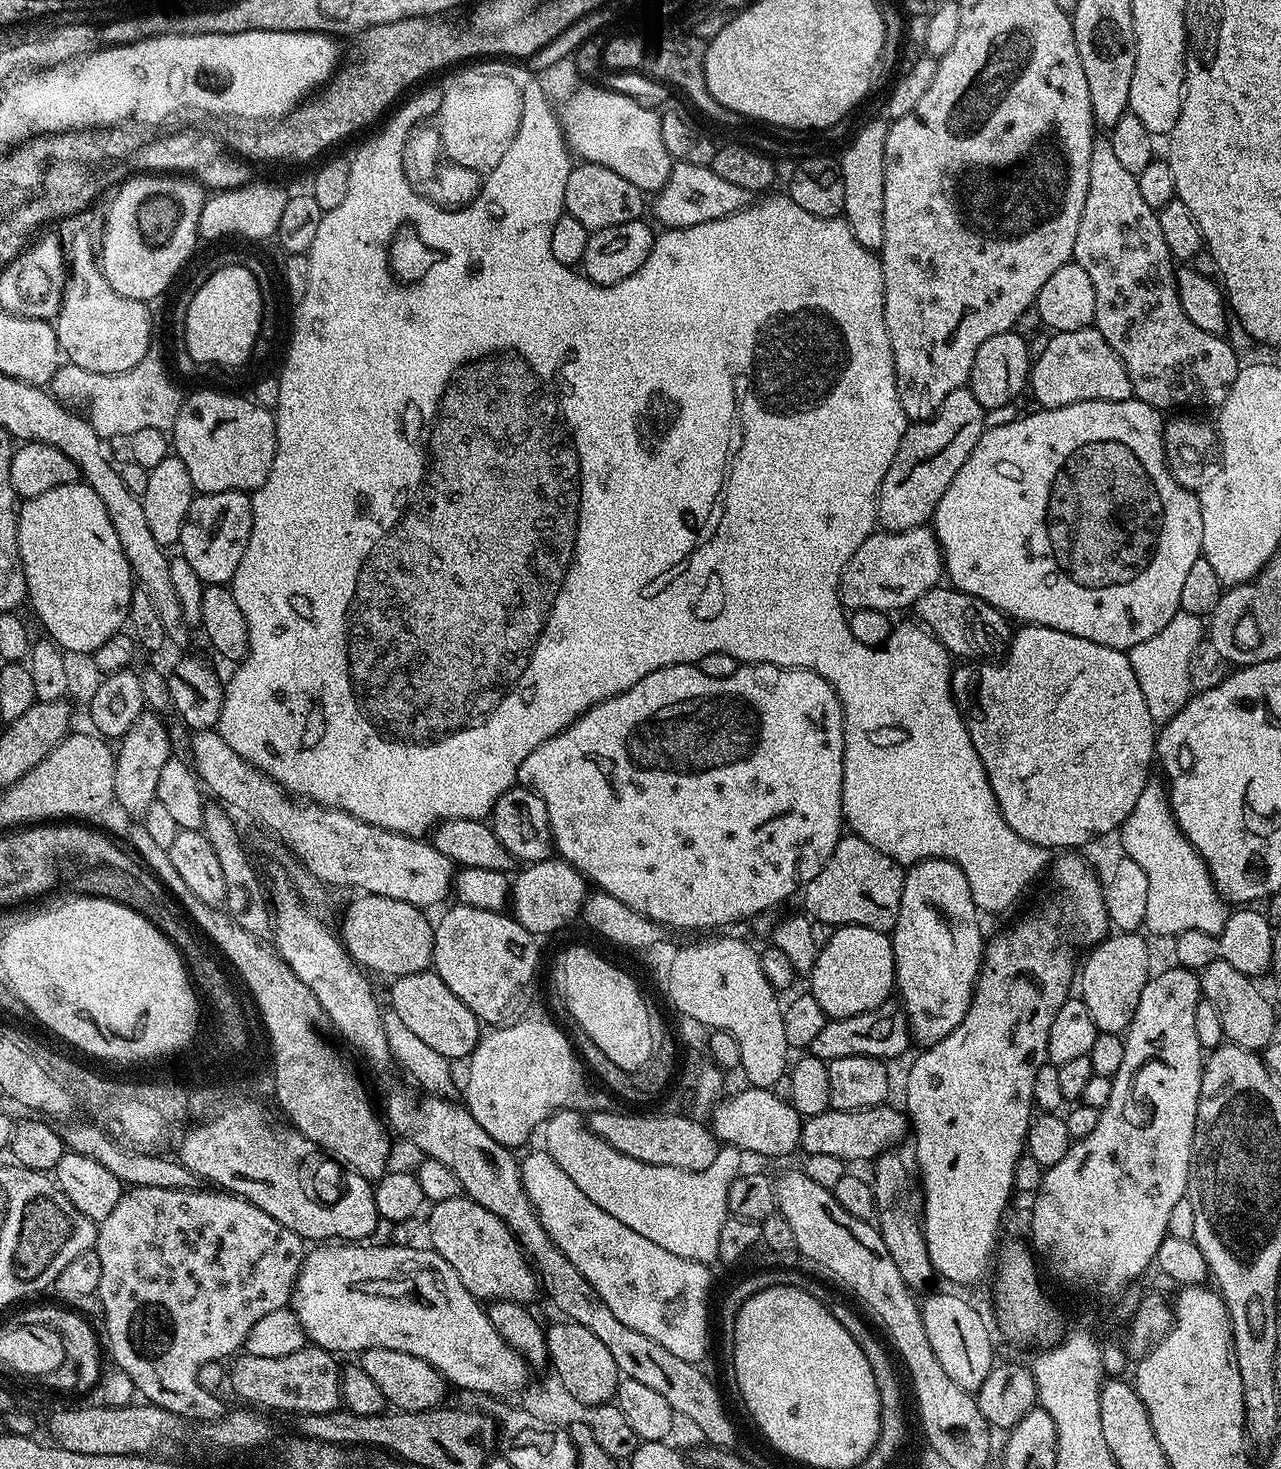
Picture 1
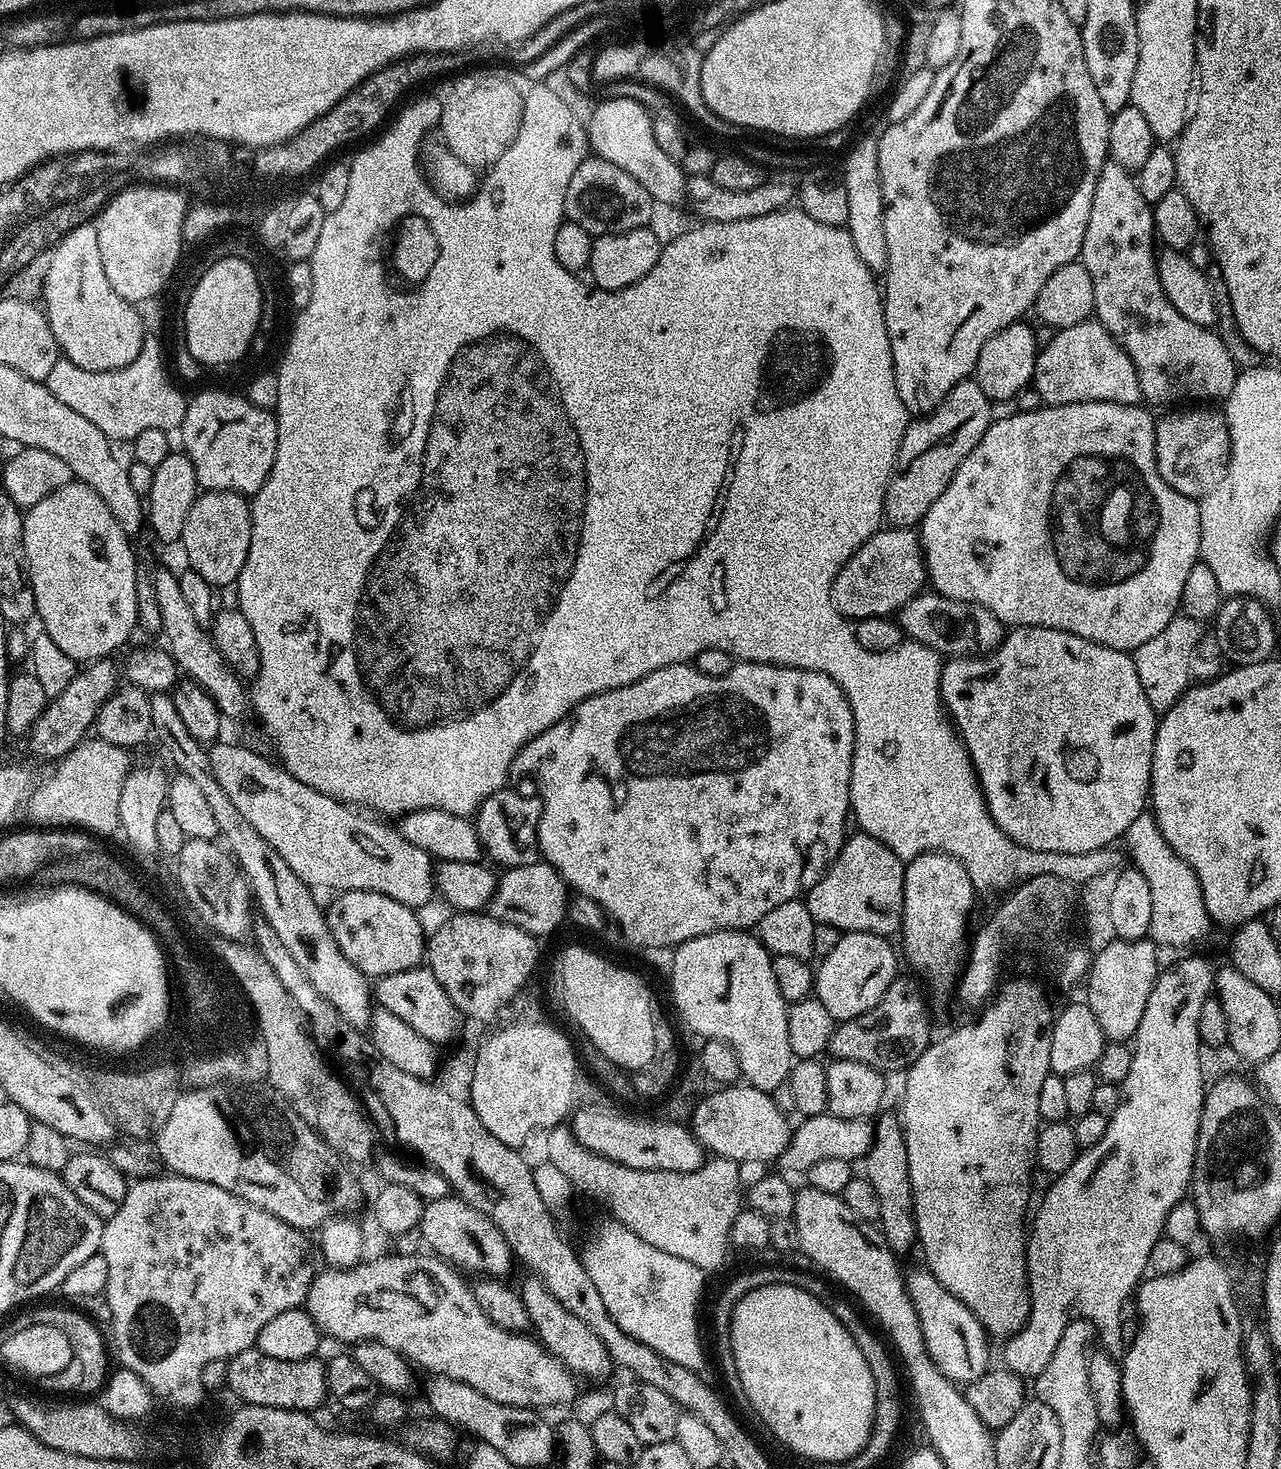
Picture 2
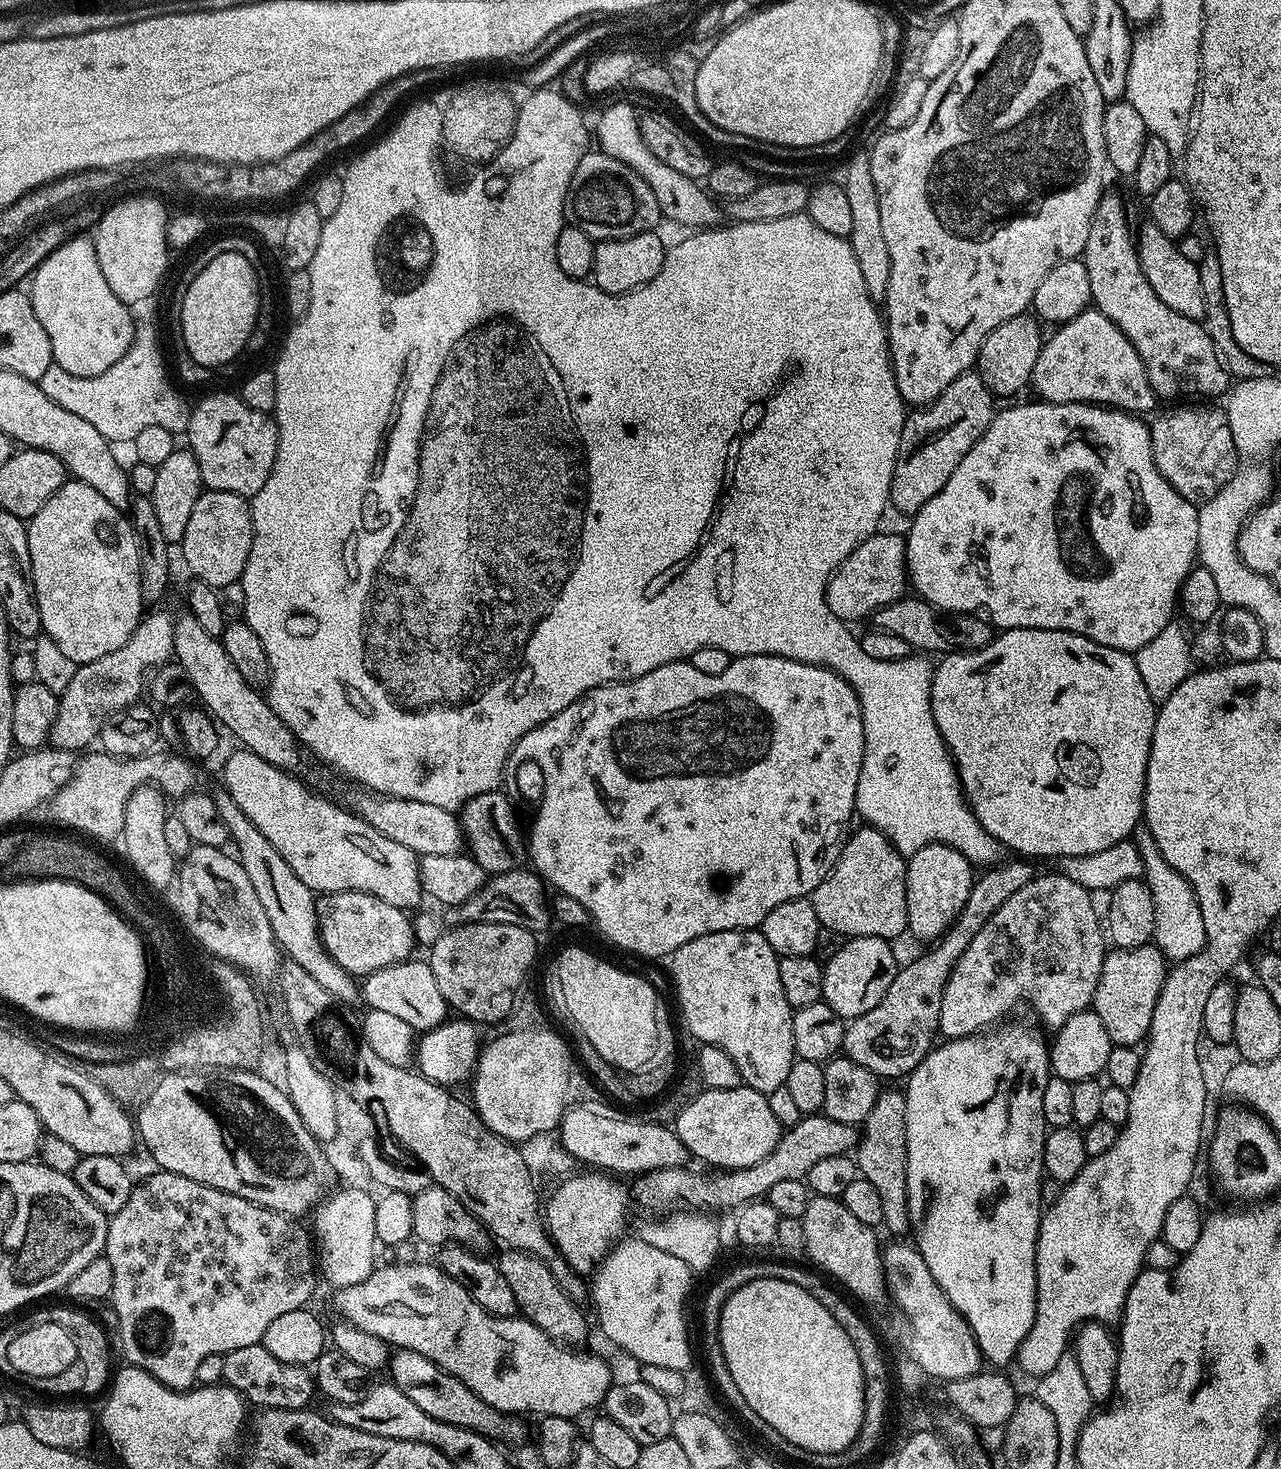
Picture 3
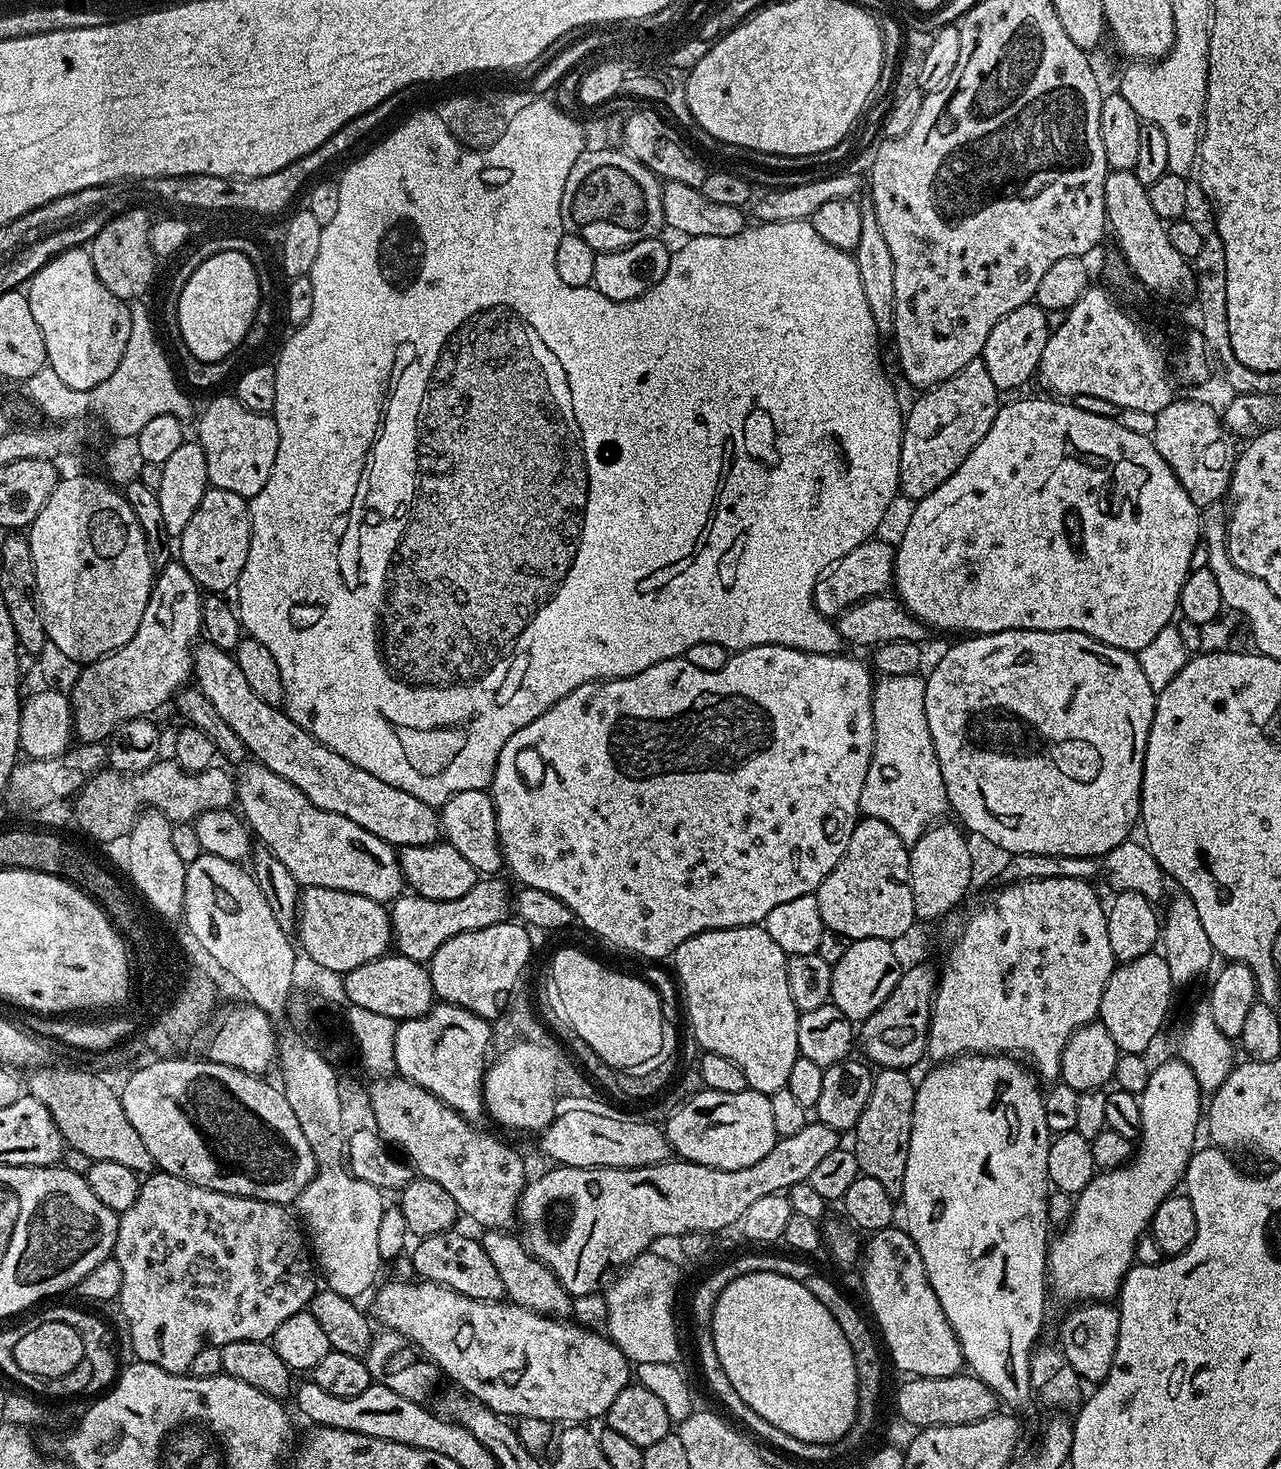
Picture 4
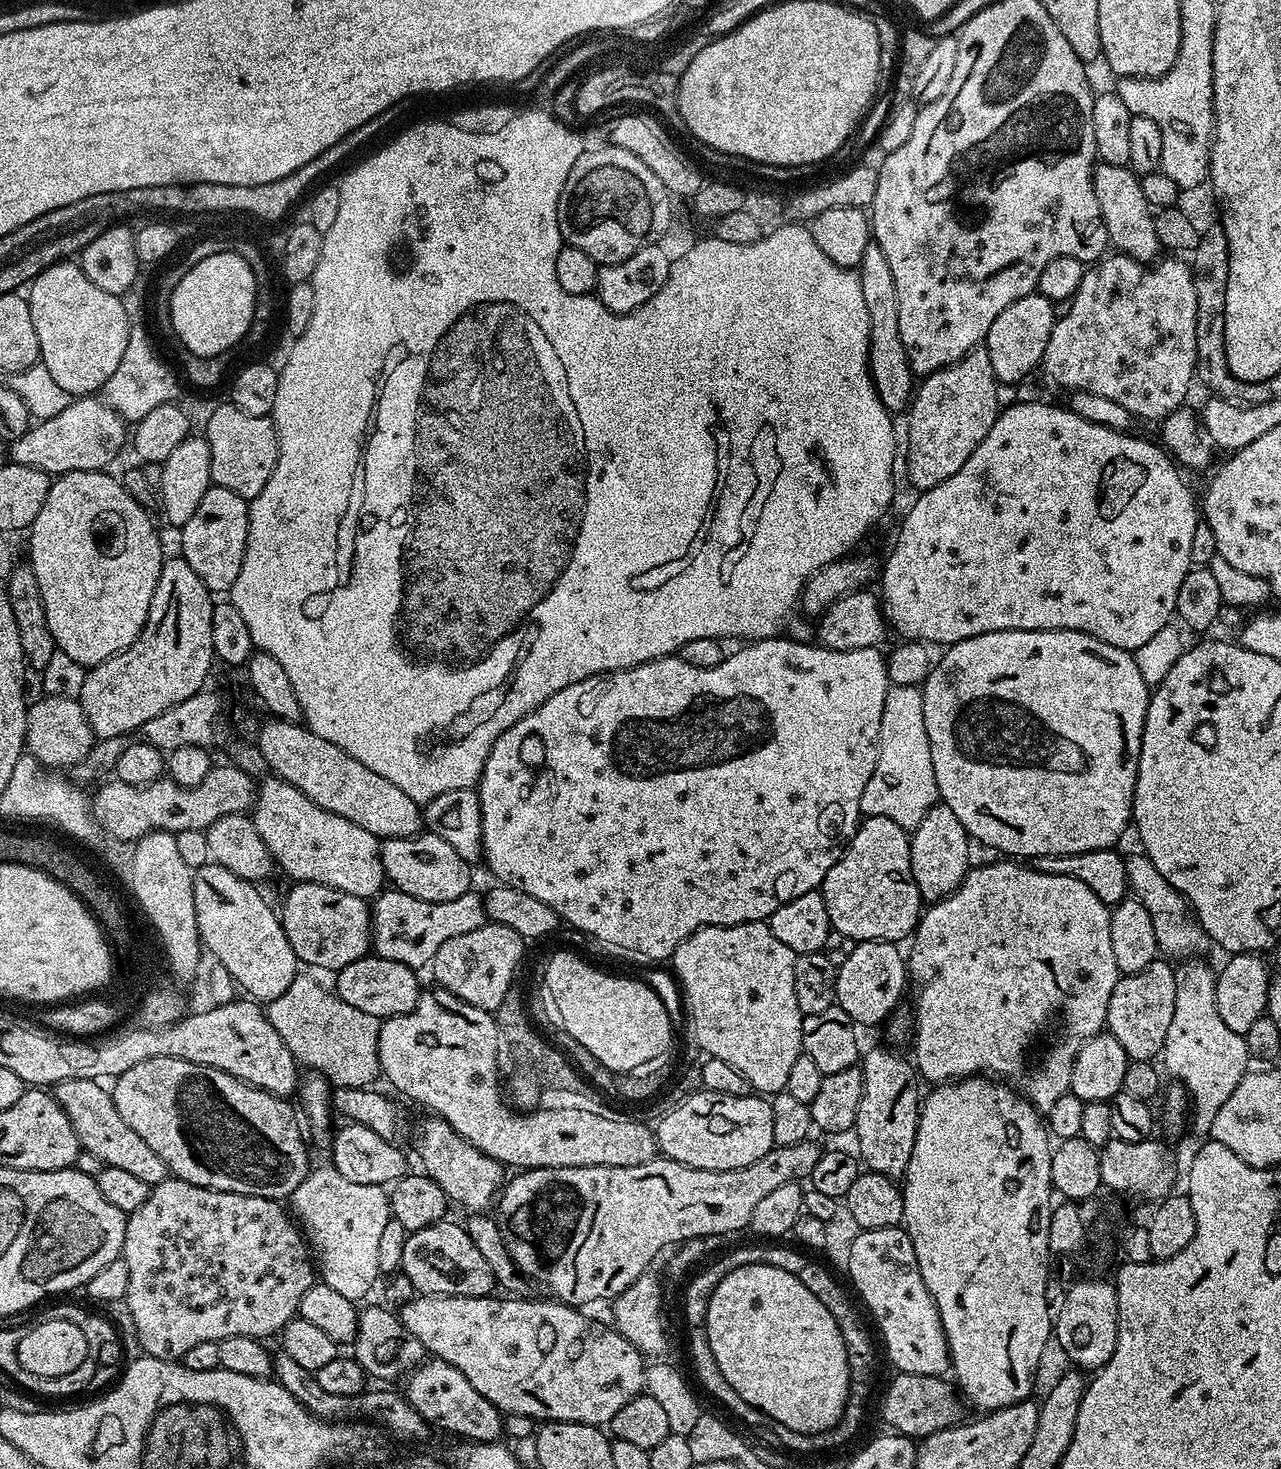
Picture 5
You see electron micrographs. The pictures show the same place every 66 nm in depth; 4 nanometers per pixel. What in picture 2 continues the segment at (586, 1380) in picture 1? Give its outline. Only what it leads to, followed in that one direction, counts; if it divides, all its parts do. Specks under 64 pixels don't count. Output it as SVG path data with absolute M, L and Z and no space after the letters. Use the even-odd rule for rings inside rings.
M533 1274L525 1276L525 1280L518 1284L518 1291L522 1298L522 1306L526 1306L528 1323L535 1339L539 1340L551 1356L558 1358L572 1371L573 1376L581 1381L606 1379L614 1371L614 1365L606 1346L602 1344L597 1334L581 1319L574 1318L569 1310L564 1310L562 1303L551 1296L550 1290L539 1277Z

